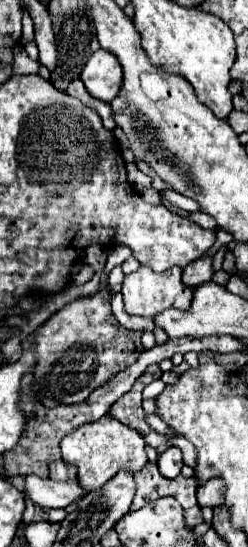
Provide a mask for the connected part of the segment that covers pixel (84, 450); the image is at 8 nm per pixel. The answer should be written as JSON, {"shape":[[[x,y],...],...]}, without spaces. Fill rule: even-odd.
{"shape":[[[104,414],[100,420],[90,422],[90,424],[82,424],[74,432],[66,434],[60,442],[60,448],[62,448],[64,462],[76,464],[78,482],[82,484],[84,490],[90,492],[90,490],[98,490],[100,486],[104,486],[120,470],[130,470],[130,472],[142,470],[144,464],[148,462],[146,452],[144,452],[144,444],[146,442],[138,432],[130,430],[128,426],[118,422],[110,414]]]}

